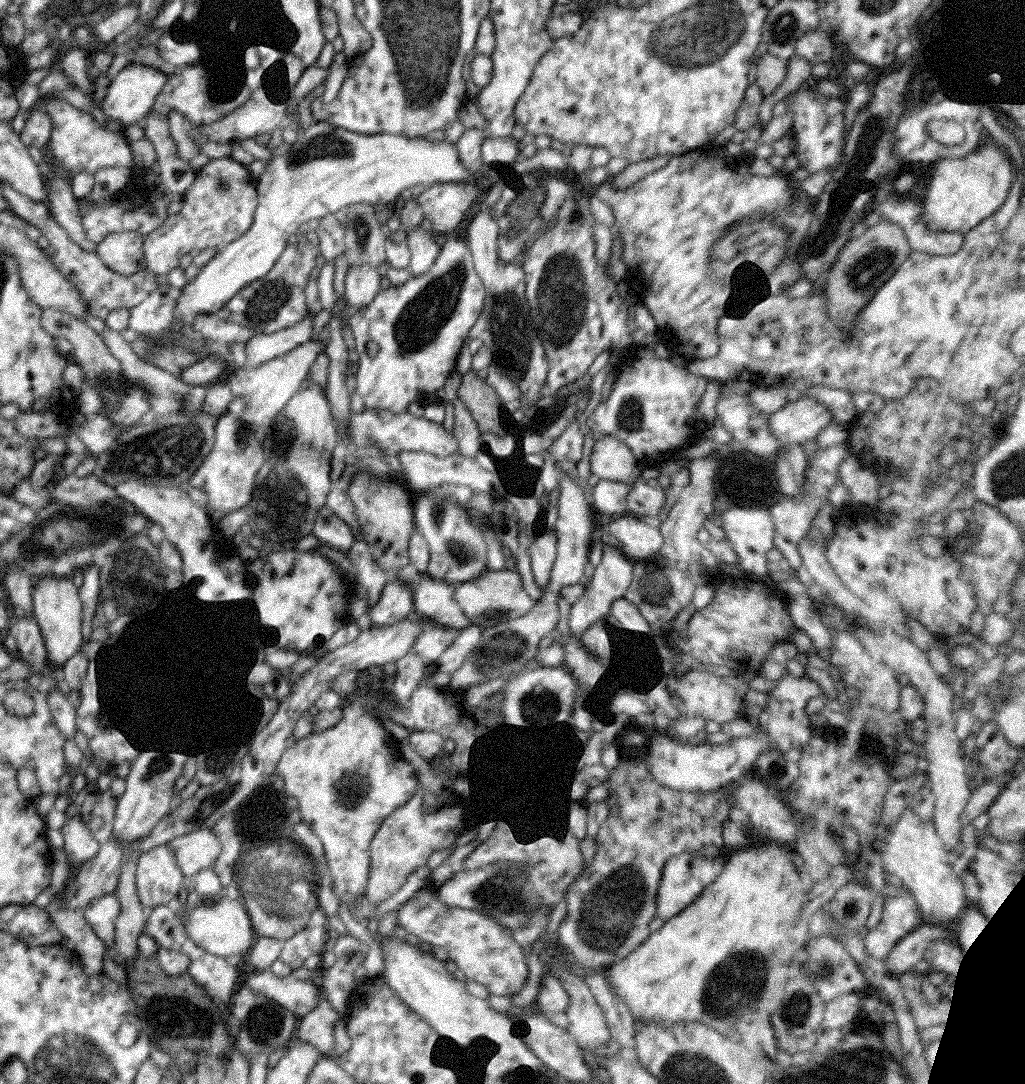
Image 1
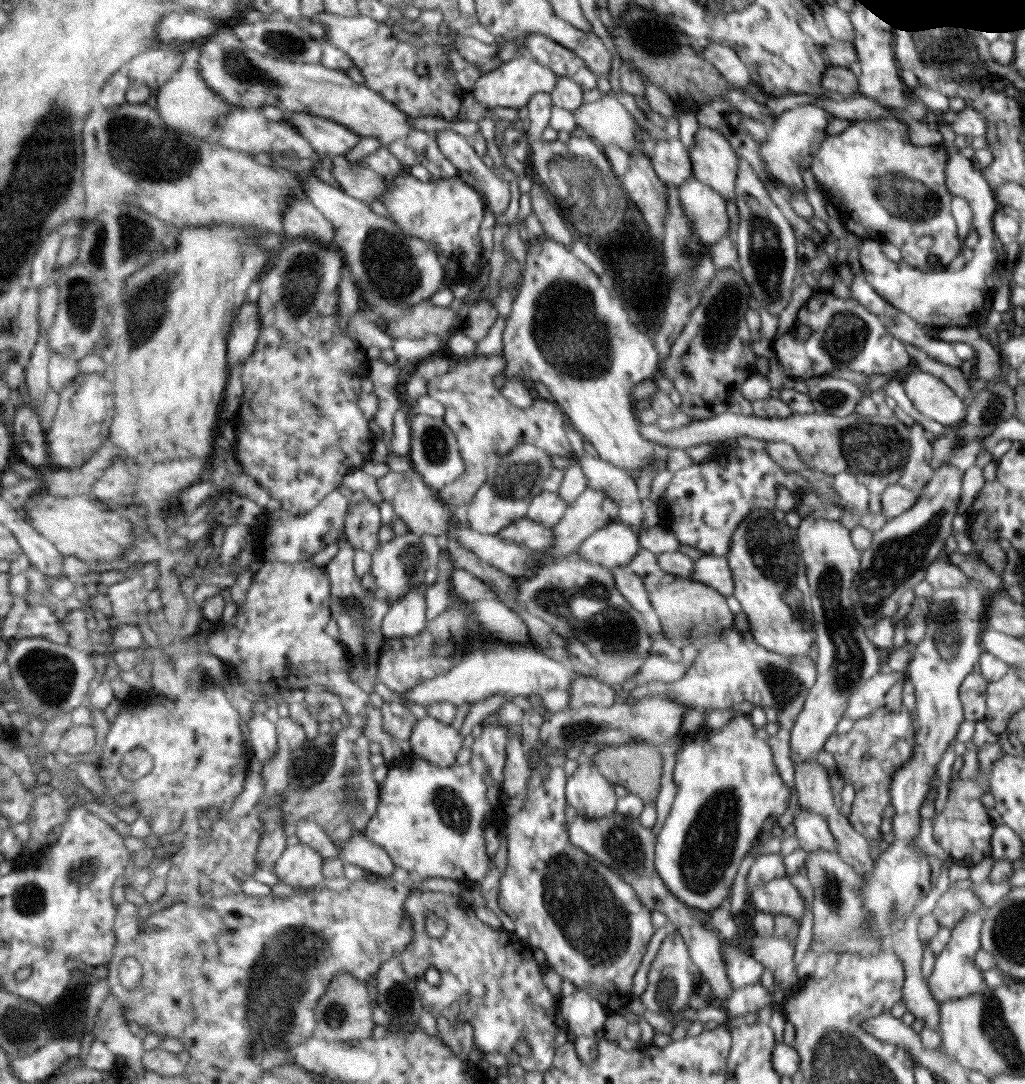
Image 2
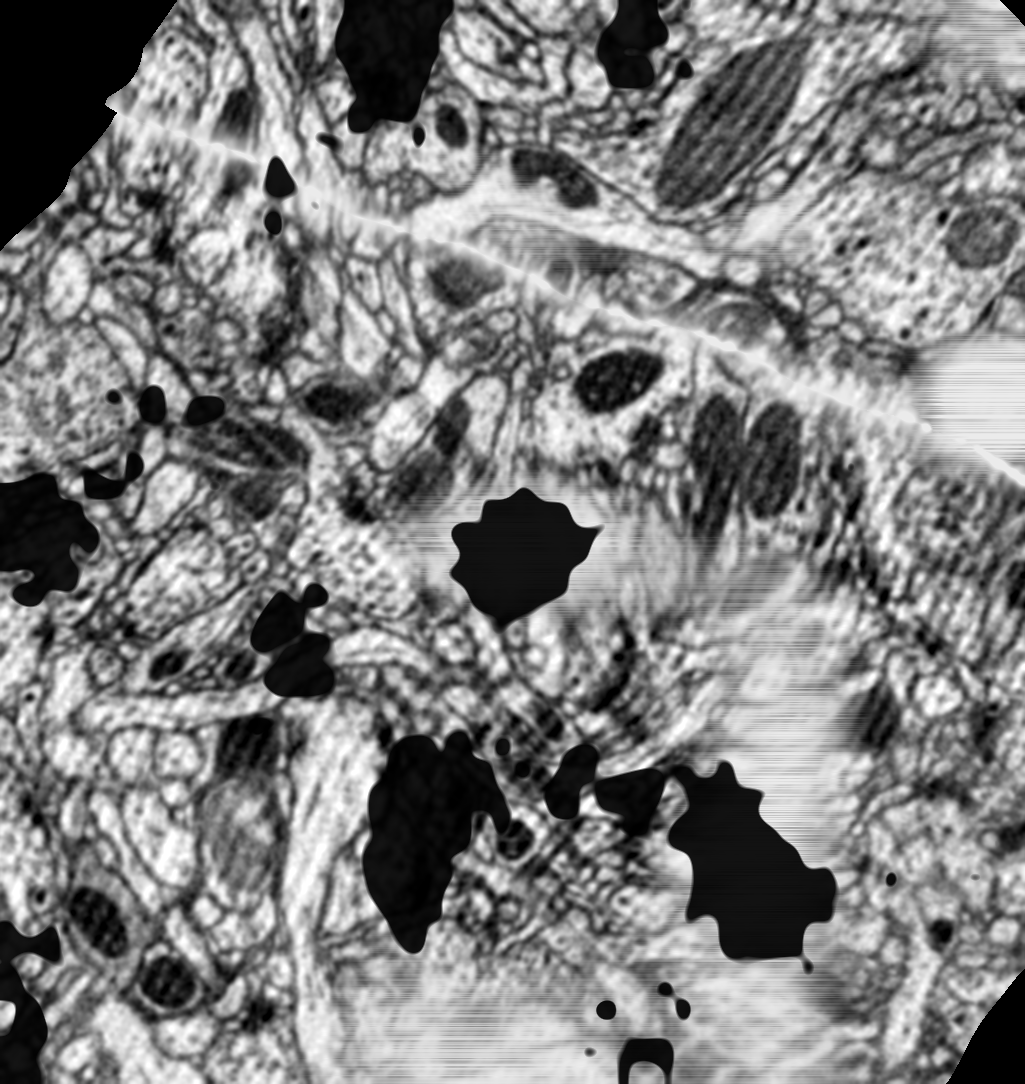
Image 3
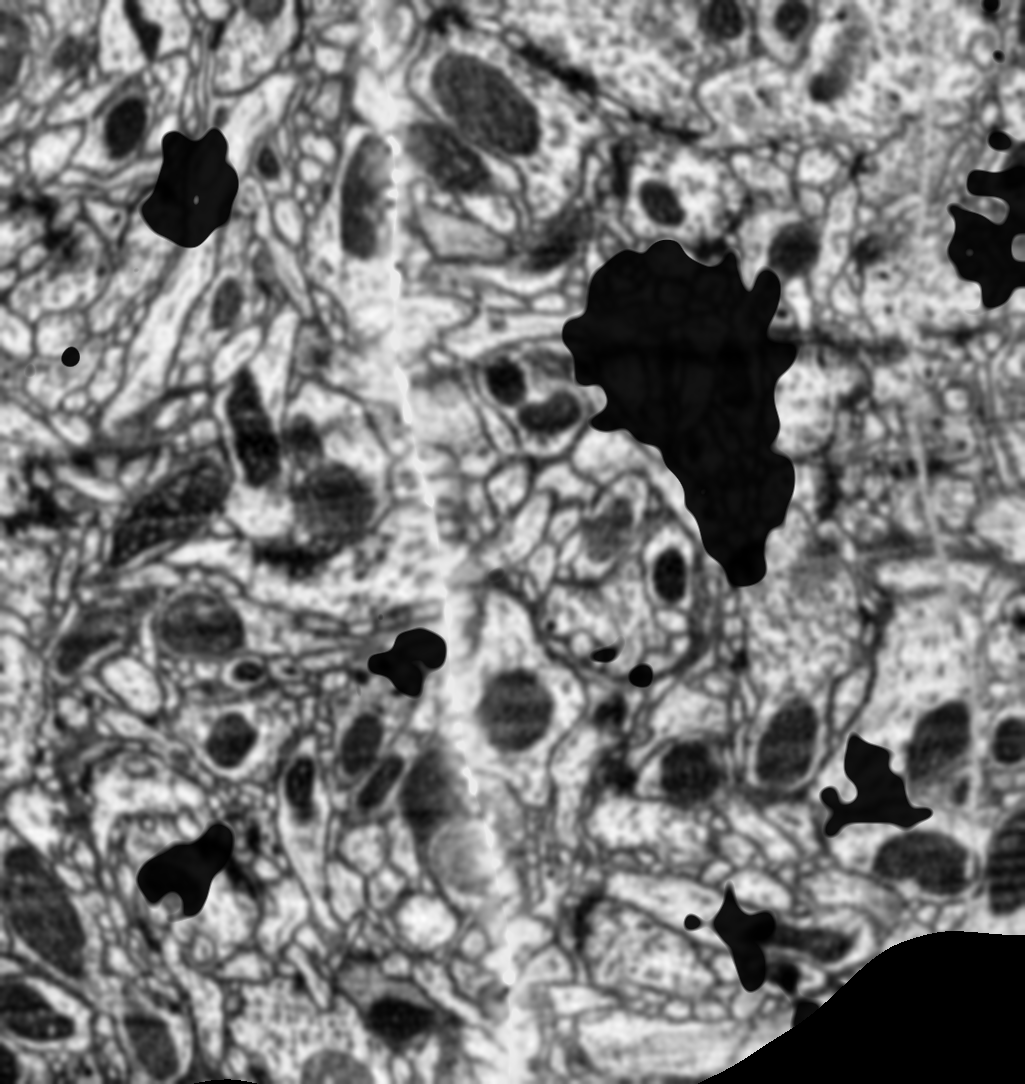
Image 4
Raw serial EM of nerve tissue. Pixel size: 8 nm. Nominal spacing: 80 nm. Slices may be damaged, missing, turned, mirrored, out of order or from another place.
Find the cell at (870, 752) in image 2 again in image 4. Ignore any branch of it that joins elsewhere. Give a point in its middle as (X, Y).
(230, 303)

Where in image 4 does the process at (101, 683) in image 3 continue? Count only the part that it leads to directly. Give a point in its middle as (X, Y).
(261, 825)

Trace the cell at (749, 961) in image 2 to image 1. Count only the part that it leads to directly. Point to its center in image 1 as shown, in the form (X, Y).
(470, 145)

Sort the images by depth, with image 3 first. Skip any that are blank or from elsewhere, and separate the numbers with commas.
3, 1, 4, 2

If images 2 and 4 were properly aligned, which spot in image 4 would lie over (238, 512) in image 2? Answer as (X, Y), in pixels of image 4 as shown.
(854, 520)

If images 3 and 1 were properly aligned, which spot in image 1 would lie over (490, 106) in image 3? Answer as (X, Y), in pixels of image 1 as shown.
(245, 142)

